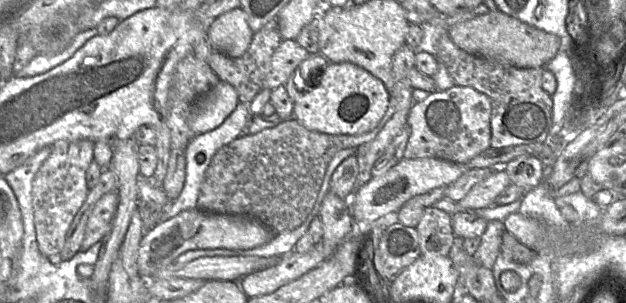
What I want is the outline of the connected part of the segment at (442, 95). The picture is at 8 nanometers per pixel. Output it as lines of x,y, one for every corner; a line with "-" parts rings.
455,85
443,91
434,91
410,108
407,125
410,136
404,158
438,158
460,165
490,147
491,103
487,95
472,87

